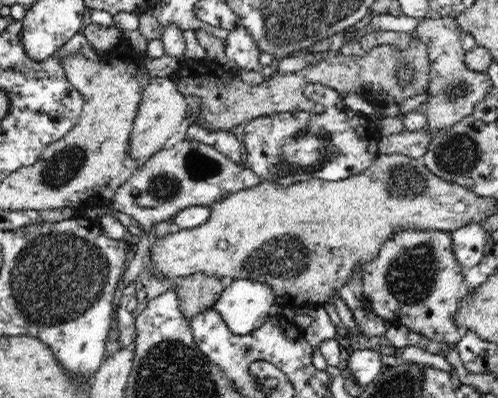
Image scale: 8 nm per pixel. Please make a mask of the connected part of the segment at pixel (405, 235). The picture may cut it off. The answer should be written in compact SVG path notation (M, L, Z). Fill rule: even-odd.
M397 230L389 240L381 244L377 258L362 266L363 306L381 318L391 321L393 325L403 324L428 339L455 346L466 334L465 327L457 327L451 319L459 310L459 302L463 298L461 288L463 288L465 271L457 263L449 231Z

